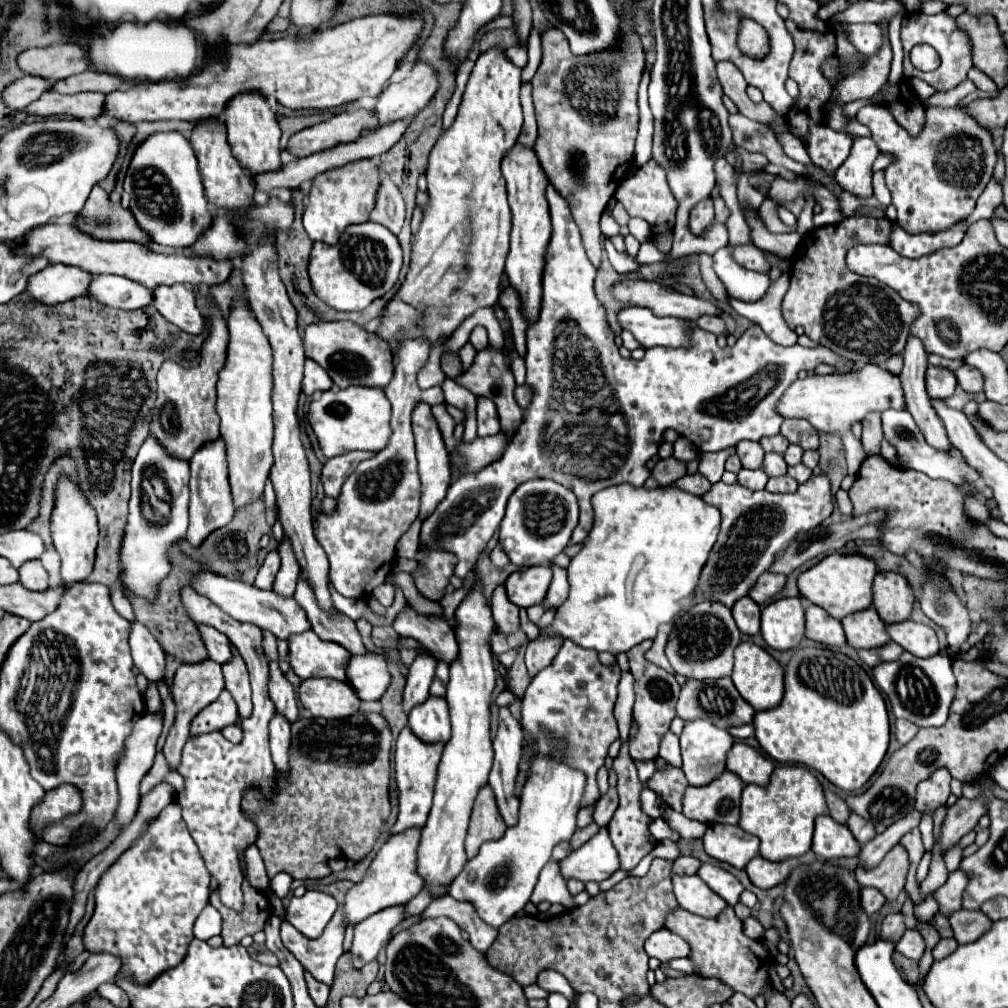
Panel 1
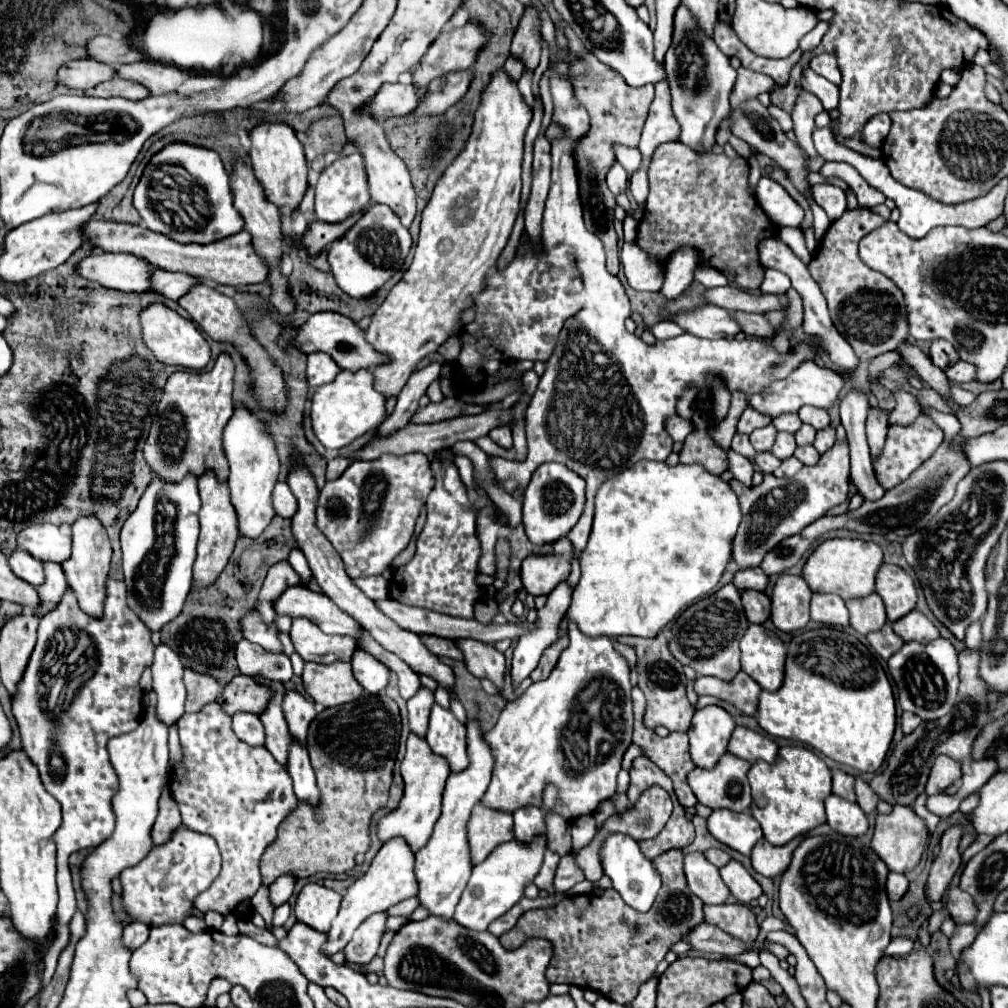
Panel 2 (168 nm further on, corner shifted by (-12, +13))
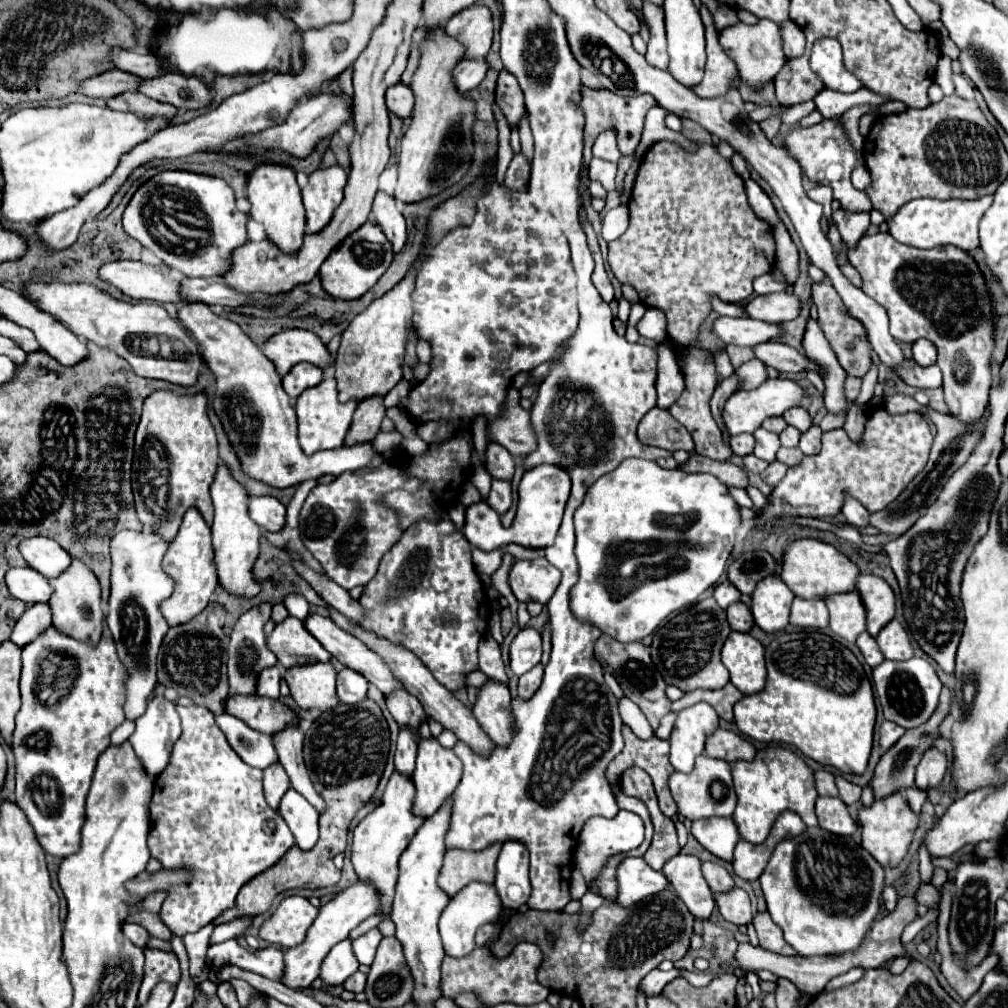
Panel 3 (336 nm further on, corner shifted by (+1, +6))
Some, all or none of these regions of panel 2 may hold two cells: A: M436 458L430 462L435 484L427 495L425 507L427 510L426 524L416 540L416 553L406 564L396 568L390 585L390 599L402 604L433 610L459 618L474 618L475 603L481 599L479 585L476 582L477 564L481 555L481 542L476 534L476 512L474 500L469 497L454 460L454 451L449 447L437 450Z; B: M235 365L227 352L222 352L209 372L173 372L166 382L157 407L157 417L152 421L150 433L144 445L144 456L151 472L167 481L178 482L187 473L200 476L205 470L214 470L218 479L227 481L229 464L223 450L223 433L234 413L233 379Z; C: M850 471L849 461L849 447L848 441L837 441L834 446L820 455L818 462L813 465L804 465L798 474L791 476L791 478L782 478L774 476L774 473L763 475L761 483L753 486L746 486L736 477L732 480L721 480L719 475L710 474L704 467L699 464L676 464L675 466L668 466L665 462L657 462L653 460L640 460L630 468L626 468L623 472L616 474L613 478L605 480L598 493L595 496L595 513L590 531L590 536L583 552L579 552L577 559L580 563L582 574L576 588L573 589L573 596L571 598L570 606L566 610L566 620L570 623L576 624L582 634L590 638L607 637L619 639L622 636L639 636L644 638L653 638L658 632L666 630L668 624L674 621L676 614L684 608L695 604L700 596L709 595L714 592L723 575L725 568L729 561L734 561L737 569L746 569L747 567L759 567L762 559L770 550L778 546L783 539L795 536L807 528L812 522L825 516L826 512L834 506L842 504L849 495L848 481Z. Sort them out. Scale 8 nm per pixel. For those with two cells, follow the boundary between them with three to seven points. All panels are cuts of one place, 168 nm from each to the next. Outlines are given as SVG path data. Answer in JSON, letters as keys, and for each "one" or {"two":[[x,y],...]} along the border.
{"A":"one","B":"one","C":{"two":[[727,481],[727,484],[737,496],[741,516],[731,542],[731,559]]}}

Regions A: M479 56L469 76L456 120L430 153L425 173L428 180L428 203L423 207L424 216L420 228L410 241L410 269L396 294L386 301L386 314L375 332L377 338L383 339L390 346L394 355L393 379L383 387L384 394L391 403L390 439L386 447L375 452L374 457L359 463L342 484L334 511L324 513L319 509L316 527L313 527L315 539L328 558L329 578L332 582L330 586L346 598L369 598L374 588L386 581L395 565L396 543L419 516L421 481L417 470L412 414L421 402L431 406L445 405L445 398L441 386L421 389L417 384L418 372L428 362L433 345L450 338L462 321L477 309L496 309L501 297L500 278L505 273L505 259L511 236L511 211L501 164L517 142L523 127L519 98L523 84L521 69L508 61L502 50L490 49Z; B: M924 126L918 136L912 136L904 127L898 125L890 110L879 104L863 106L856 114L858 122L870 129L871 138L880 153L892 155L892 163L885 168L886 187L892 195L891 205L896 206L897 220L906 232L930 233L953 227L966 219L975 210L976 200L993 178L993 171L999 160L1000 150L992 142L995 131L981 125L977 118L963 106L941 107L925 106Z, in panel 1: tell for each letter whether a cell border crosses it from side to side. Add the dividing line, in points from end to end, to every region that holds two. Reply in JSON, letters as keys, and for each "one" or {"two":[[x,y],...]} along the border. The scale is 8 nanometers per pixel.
{"A":{"two":[[432,346],[422,337],[409,338],[398,347],[394,354]]},"B":"one"}

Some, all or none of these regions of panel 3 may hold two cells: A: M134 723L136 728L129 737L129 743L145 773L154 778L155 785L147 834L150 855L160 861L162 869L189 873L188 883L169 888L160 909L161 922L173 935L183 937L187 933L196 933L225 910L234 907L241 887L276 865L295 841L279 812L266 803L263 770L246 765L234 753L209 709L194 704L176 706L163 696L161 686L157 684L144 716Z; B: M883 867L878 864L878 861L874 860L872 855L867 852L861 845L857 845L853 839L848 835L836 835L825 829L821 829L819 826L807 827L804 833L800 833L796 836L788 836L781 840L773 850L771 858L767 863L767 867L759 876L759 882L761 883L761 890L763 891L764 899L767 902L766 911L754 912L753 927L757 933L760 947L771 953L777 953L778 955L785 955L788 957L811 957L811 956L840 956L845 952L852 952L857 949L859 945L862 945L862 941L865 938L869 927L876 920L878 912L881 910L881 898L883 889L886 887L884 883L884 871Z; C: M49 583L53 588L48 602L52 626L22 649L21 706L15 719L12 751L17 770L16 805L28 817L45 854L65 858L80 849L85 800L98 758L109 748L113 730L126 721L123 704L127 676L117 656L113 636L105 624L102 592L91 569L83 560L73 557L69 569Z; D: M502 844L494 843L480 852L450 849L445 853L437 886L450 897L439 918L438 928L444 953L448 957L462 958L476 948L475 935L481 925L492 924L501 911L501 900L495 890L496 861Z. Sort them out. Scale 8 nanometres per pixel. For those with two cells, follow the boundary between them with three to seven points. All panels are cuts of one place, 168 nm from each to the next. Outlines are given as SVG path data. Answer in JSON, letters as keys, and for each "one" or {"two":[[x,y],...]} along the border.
{"A":{"two":[[176,706],[175,710],[181,726],[180,735],[174,742],[167,766],[154,778]]},"B":{"two":[[768,909],[768,913],[780,928],[784,939],[798,955]]},"C":{"two":[[104,623],[100,639],[95,645],[58,632],[51,626]]},"D":{"two":[[493,884],[474,880],[466,884],[450,898]]}}

